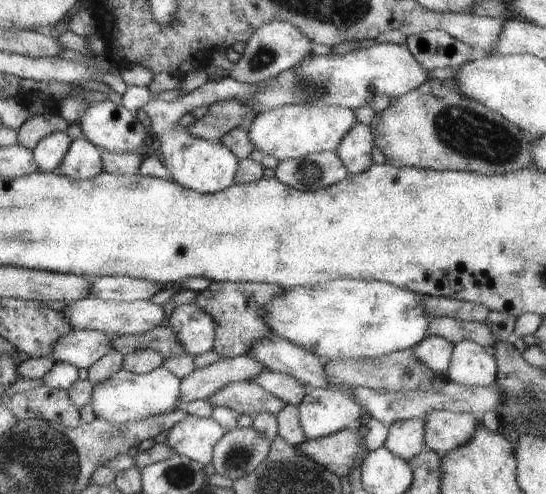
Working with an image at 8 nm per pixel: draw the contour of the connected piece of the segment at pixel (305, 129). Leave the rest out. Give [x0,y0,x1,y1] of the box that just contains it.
[249,104,358,161]

